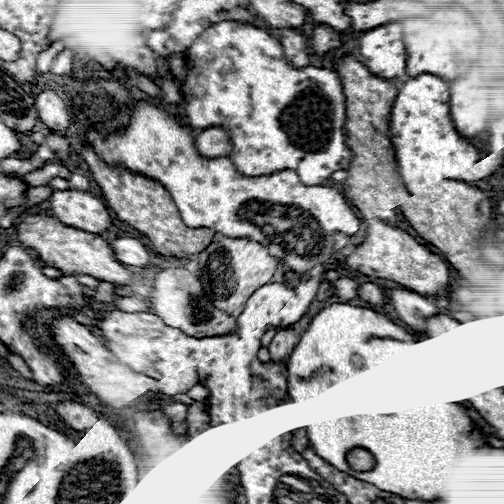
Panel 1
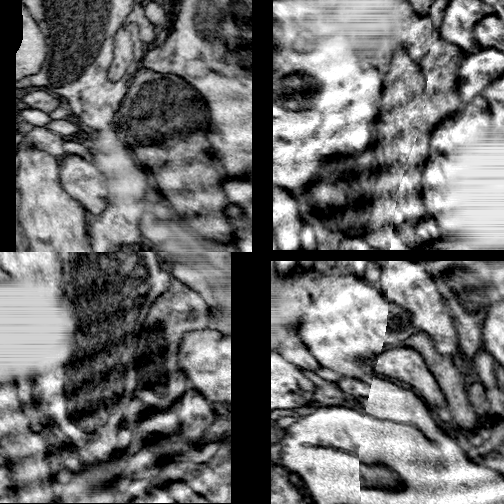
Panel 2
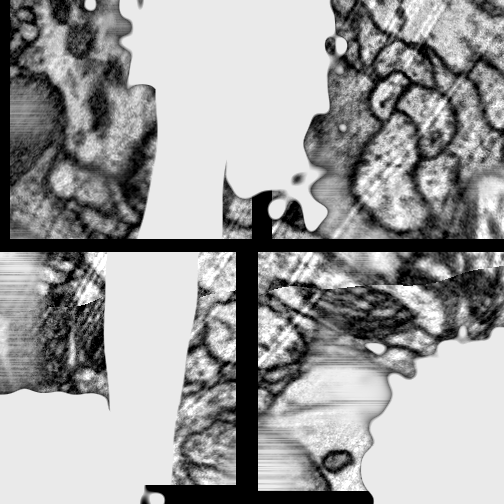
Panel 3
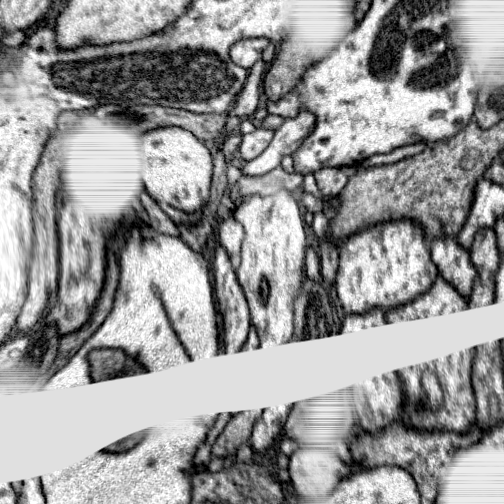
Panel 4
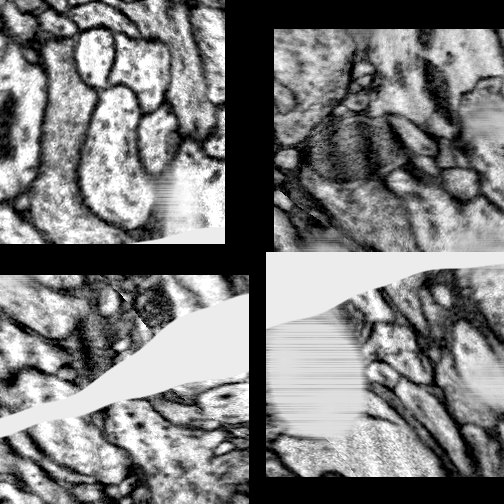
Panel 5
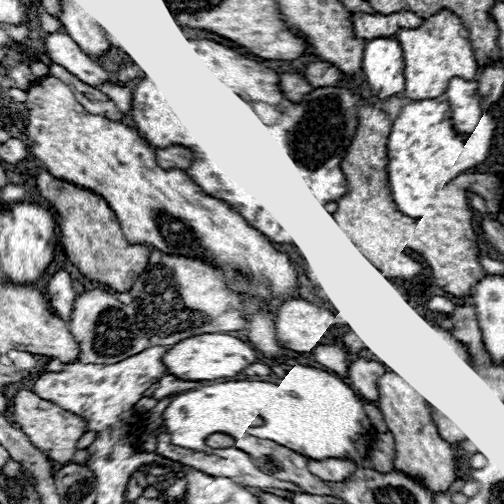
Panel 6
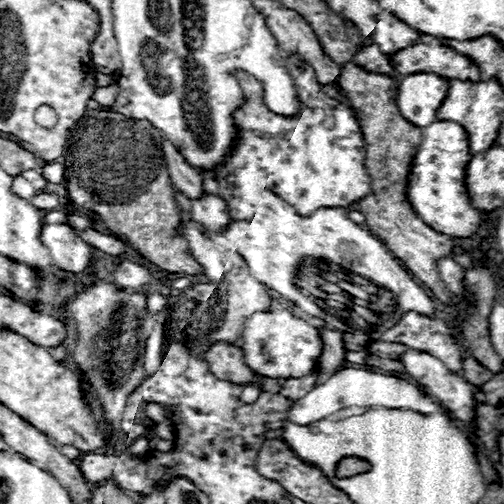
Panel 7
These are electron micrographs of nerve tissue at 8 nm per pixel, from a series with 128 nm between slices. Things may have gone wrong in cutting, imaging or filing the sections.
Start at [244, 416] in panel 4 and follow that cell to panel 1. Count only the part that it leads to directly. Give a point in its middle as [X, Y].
[392, 254]

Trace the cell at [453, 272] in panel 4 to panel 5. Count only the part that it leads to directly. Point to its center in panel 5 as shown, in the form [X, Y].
[95, 55]

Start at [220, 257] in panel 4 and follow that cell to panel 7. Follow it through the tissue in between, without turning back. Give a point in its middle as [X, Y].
[453, 391]

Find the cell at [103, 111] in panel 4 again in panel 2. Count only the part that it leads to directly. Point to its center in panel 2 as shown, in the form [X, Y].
[134, 413]

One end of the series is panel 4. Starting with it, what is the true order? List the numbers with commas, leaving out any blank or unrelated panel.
4, 2, 3, 7, 5, 1, 6

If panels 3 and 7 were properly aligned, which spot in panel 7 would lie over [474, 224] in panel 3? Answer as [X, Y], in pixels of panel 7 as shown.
[503, 225]

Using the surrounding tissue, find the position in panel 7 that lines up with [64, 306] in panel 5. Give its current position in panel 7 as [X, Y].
[78, 292]

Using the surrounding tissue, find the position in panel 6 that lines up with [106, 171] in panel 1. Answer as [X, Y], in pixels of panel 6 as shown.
[48, 171]

